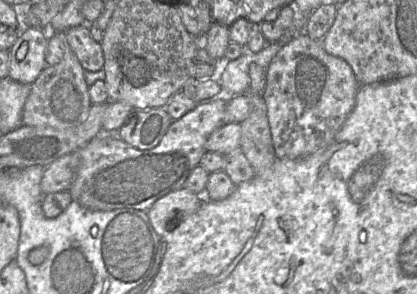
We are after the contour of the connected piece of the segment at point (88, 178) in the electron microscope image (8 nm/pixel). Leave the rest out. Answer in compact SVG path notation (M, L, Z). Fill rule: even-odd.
M220 96L219 99L199 103L196 107L171 124L157 146L149 150L139 150L124 142L117 136L117 132L101 130L85 146L79 149L80 165L74 180L68 189L72 200L82 207L94 211L109 211L129 208L148 211L161 197L183 187L190 172L199 166L200 160L206 152L206 142L210 134L224 124L224 115L228 98L234 96Z

